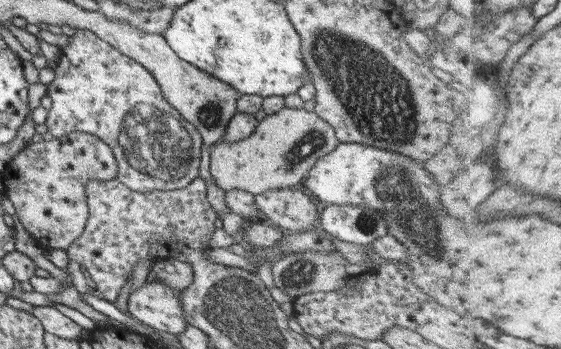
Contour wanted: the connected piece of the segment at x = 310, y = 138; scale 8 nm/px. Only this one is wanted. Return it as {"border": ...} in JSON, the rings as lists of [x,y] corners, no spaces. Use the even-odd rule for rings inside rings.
{"border":[[[285,107],[266,115],[247,138],[215,144],[209,153],[209,173],[224,191],[237,189],[257,195],[273,188],[301,187],[315,160],[331,152],[337,143],[334,130],[314,112]]]}

